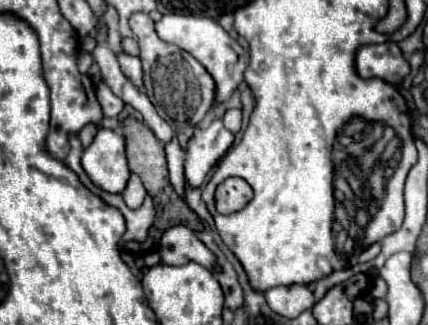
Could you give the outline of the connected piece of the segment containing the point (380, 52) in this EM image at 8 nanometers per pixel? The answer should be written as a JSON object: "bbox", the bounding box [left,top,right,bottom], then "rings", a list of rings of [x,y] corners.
{"bbox":[355,42,409,86],"rings":[[[395,42],[367,44],[355,52],[355,70],[361,78],[381,78],[391,86],[399,86],[409,74],[409,62]]]}

